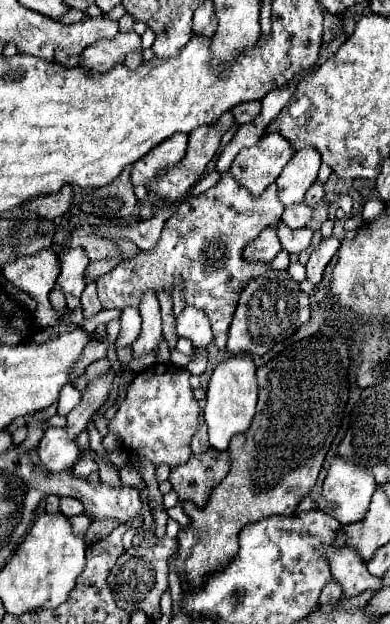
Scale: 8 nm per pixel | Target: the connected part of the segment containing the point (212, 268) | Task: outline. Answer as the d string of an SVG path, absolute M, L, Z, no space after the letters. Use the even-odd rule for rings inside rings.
M231 170L223 172L213 188L197 198L187 198L177 206L175 214L165 222L161 238L153 250L123 260L97 280L97 294L103 308L123 310L127 306L139 306L147 290L165 290L171 296L173 288L181 286L187 306L201 308L207 314L213 328L213 342L219 350L225 350L229 324L241 290L253 278L273 272L269 262L243 260L243 248L253 242L263 228L279 222L281 214L283 204L279 204L275 184L269 184L261 196L253 196L237 184ZM207 246L211 246L211 260L203 260Z

